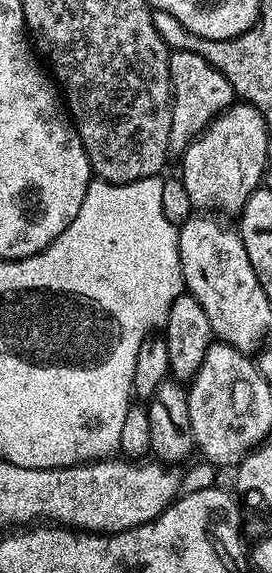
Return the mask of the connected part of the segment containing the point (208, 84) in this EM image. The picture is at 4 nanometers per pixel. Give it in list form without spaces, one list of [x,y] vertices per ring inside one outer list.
[[[176,49],[170,55],[170,96],[172,98],[172,131],[168,131],[169,152],[180,155],[205,131],[211,121],[235,104],[236,94],[232,83],[208,59],[192,51]]]

